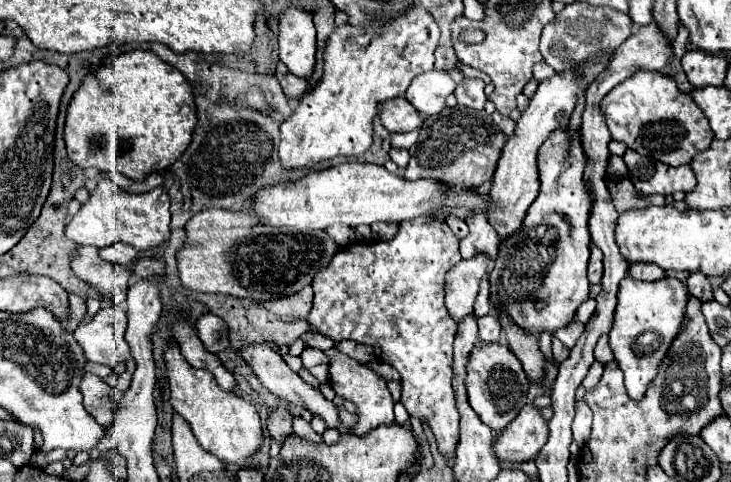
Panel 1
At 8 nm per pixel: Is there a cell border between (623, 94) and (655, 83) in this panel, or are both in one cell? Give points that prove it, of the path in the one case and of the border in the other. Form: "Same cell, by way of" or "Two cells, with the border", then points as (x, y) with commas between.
Same cell, by way of (626, 89), (653, 89)

